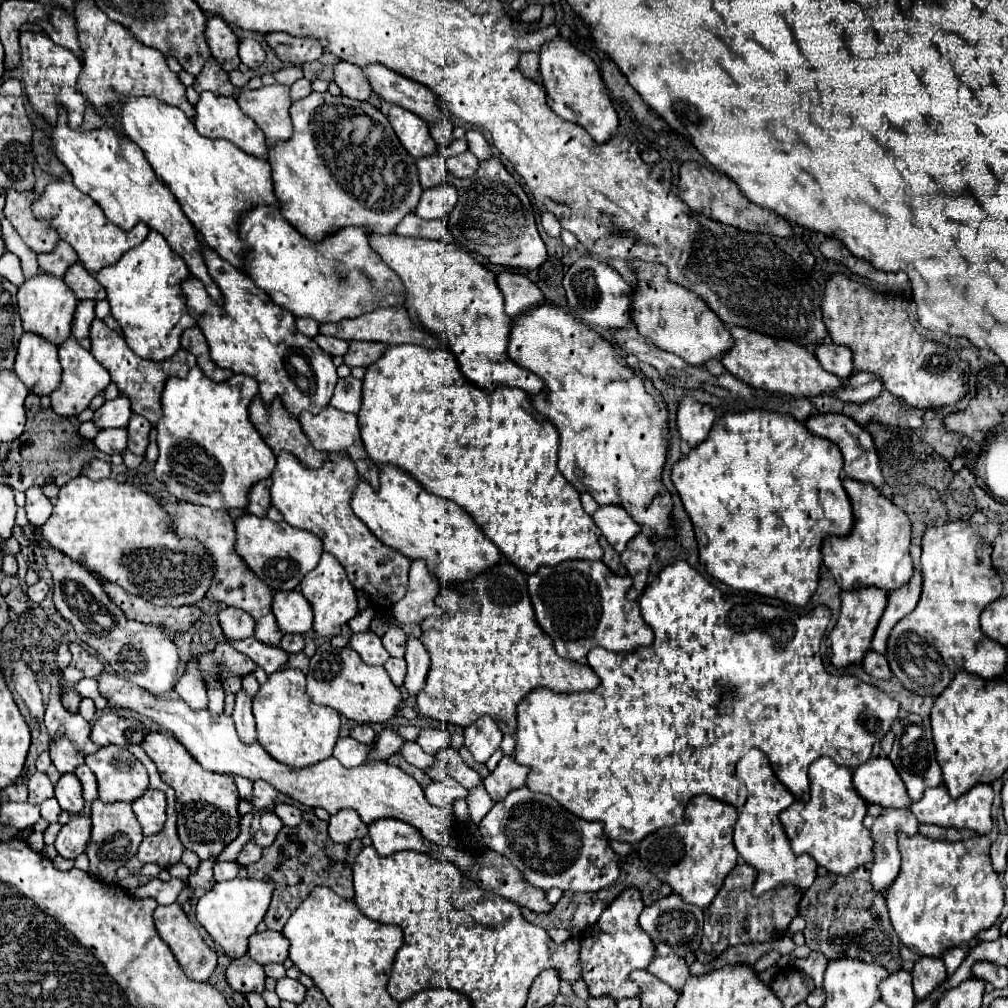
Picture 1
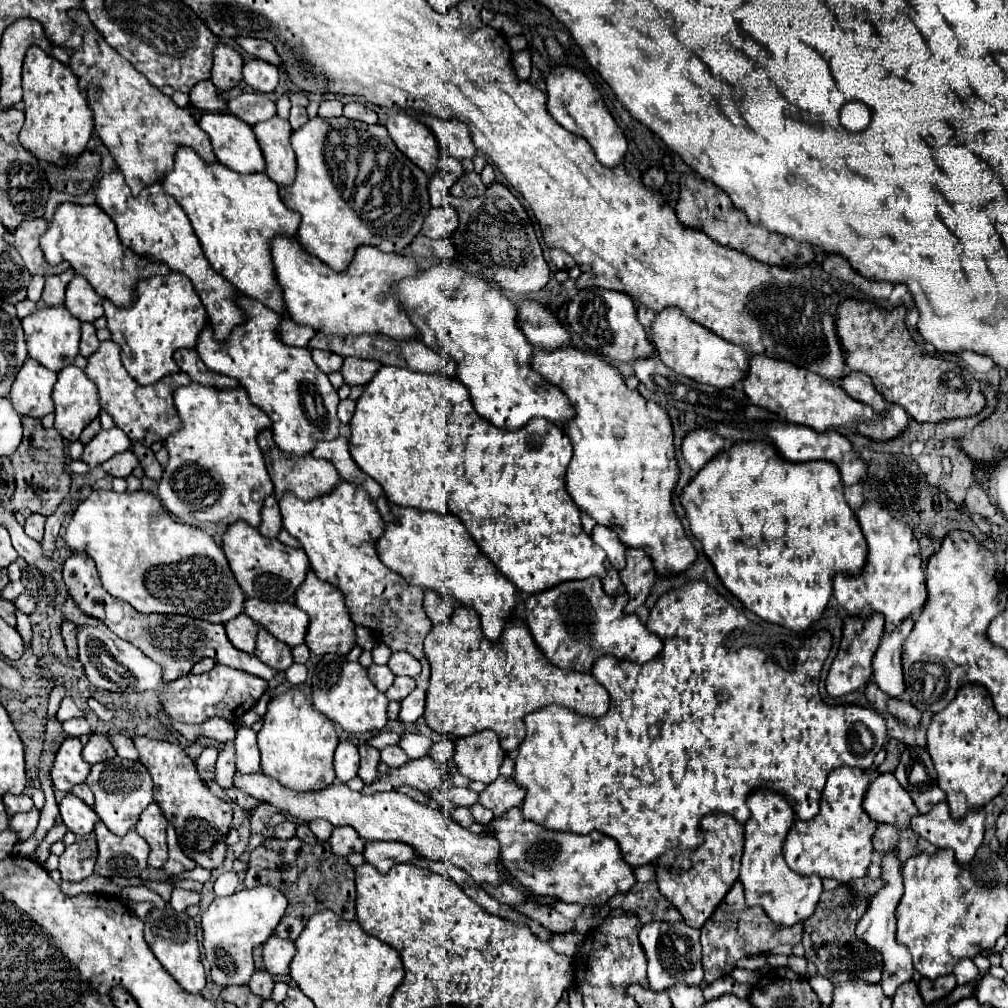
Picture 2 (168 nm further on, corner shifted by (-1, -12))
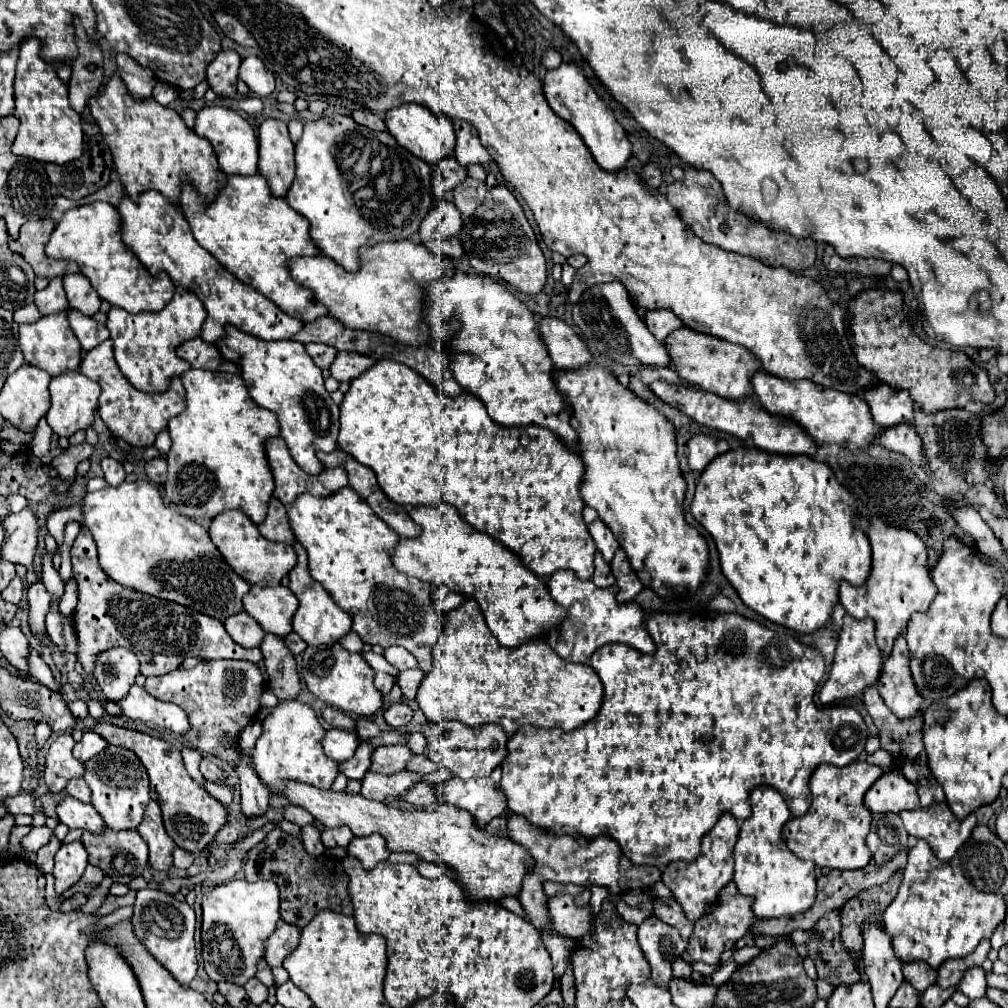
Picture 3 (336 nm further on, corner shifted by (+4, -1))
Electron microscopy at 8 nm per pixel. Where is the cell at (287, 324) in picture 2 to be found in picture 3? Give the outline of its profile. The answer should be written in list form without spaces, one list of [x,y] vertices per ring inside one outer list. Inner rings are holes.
[[[155,189],[141,193],[139,201],[131,201],[127,195],[123,195],[119,199],[117,211],[121,217],[123,243],[137,255],[137,259],[153,275],[157,275],[159,271],[167,271],[177,285],[197,293],[197,297],[203,301],[207,319],[203,323],[201,337],[207,343],[213,343],[213,333],[219,333],[219,329],[223,331],[225,323],[231,323],[237,329],[265,341],[291,339],[303,327],[303,321],[283,313],[281,309],[277,309],[277,305],[273,305],[273,301],[257,293],[253,287],[243,285],[223,265],[219,265],[219,261],[193,239],[185,215]]]

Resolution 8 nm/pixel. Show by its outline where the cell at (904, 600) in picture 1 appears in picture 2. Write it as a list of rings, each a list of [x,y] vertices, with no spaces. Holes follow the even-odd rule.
[[[904,620],[894,636],[884,636],[882,644],[874,656],[874,682],[876,686],[892,696],[900,698],[906,690],[904,672],[902,672],[902,644],[912,630],[912,620]]]

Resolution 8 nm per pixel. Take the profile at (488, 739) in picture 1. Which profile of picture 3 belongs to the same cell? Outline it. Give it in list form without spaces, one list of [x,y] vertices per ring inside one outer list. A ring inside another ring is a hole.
[[[429,721],[421,733],[427,737],[427,753],[429,757],[441,765],[447,767],[455,777],[459,779],[471,779],[471,777],[487,777],[491,771],[503,763],[507,751],[507,735],[501,729],[501,725],[481,725],[481,729],[469,729],[469,725],[461,725],[457,721],[449,723],[433,723]]]

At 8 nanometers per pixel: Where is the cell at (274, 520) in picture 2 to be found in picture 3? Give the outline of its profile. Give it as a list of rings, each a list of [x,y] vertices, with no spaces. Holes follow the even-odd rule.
[[[271,497],[269,501],[269,511],[265,521],[259,525],[259,531],[263,537],[269,537],[271,541],[285,541],[293,543],[293,531],[287,523],[287,511],[281,501]]]

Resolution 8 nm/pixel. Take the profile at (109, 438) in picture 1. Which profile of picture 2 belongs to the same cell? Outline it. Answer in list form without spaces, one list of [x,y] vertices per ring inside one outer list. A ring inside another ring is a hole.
[[[130,450],[120,452],[118,456],[112,456],[110,460],[106,460],[102,464],[104,472],[110,476],[116,476],[116,478],[128,478],[136,466],[138,466],[138,458]]]

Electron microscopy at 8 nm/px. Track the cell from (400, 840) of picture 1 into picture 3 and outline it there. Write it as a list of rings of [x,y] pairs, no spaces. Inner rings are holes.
[[[369,835],[369,837],[355,837],[349,847],[349,855],[357,857],[365,869],[373,869],[377,863],[385,861],[389,857],[389,849],[385,845],[385,839],[381,835]]]

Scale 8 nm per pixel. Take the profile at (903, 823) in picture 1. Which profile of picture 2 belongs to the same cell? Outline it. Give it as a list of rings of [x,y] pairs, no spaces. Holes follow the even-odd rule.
[[[888,854],[882,856],[882,878],[888,882],[886,888],[882,892],[878,892],[878,896],[874,896],[874,900],[868,904],[866,914],[862,916],[862,920],[858,922],[856,928],[856,936],[858,940],[862,940],[864,944],[868,944],[870,948],[874,948],[876,952],[880,952],[882,956],[882,980],[880,986],[884,990],[886,996],[894,996],[896,988],[908,980],[912,980],[914,968],[912,968],[912,956],[910,950],[904,944],[896,942],[896,918],[894,918],[894,910],[900,902],[900,896],[904,892],[902,886],[902,874],[900,874],[900,862],[896,858],[896,854]]]

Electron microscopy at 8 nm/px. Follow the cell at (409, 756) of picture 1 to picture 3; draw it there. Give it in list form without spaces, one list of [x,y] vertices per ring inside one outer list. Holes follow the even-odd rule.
[[[357,719],[357,735],[359,739],[373,739],[373,737],[379,737],[381,735],[381,729],[369,721],[369,719]]]

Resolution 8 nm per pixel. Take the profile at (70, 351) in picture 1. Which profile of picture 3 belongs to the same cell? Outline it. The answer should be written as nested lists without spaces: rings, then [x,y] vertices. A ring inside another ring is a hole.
[[[65,371],[51,379],[49,385],[51,391],[51,409],[47,411],[47,423],[57,435],[71,437],[79,429],[87,429],[93,423],[93,413],[97,409],[97,397],[99,397],[99,385],[85,377],[81,371]]]

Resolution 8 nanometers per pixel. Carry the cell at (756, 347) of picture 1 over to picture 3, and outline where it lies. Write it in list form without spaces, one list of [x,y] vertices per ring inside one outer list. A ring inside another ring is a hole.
[[[763,369],[751,377],[751,385],[755,397],[769,413],[797,421],[817,441],[817,445],[849,441],[847,447],[857,451],[867,447],[881,431],[869,413],[869,405],[859,397],[849,397],[849,393],[837,393],[837,389],[825,389],[823,385],[813,385],[813,381],[781,381],[781,377],[773,377]]]

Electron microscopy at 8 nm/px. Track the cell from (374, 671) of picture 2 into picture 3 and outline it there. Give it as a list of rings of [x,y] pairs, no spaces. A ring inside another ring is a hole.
[[[377,671],[377,673],[375,673],[375,687],[377,687],[383,695],[387,695],[393,685],[395,685],[395,677],[391,677],[389,673],[383,673],[383,671]]]

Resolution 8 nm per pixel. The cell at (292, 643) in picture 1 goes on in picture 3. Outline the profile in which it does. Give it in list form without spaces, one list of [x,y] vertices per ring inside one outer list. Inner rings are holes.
[[[289,633],[285,639],[285,645],[289,647],[289,651],[293,653],[293,655],[297,655],[297,653],[301,653],[305,647],[307,647],[307,643],[297,635],[297,633]]]

